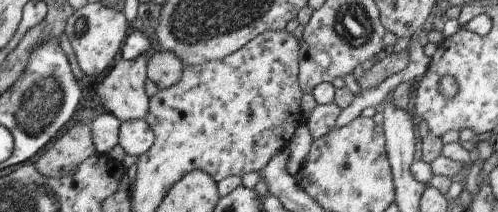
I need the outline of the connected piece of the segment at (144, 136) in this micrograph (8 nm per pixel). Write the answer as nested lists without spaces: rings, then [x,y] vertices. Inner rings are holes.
[[[138,118],[121,121],[117,143],[127,155],[139,156],[152,145],[153,133],[148,124]]]

